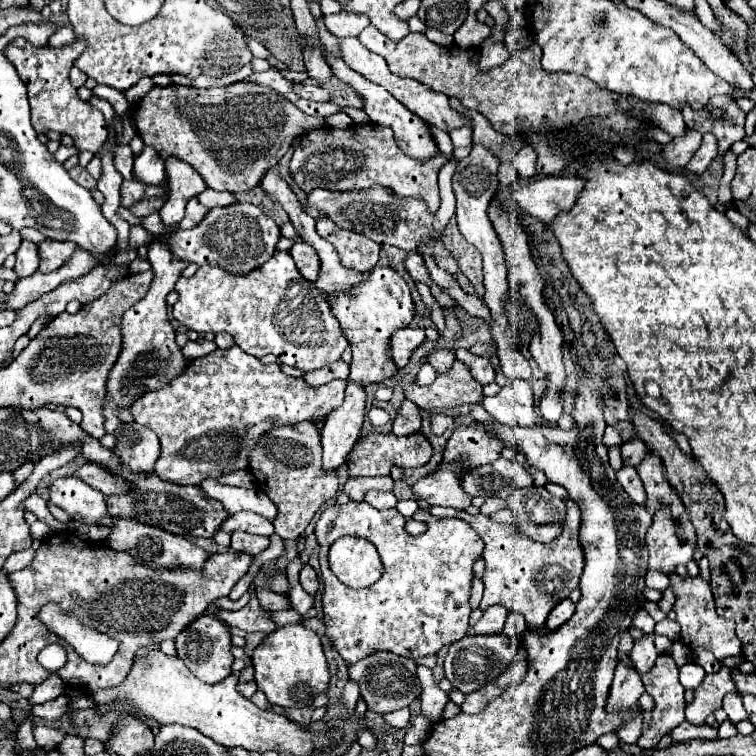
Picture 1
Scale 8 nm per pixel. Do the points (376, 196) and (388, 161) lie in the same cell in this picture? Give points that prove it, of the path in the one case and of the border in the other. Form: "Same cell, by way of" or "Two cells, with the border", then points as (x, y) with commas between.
Two cells, with the border (323, 188), (325, 190), (348, 192), (379, 185), (391, 189), (397, 196), (400, 196), (400, 199), (424, 200), (428, 213)

